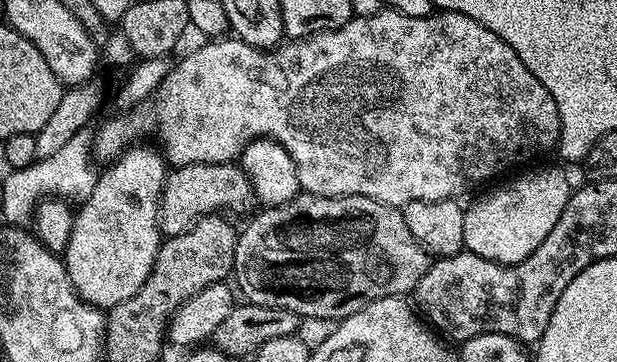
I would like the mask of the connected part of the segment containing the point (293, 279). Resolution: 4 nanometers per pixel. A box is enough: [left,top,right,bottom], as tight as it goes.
[233,191,429,322]

